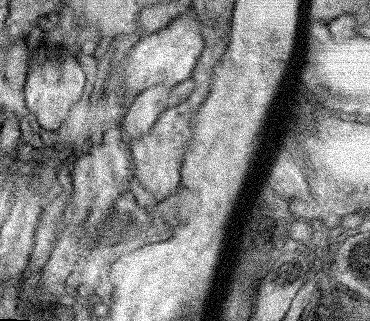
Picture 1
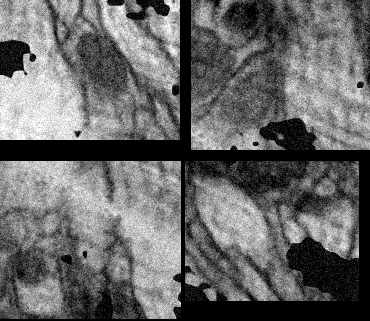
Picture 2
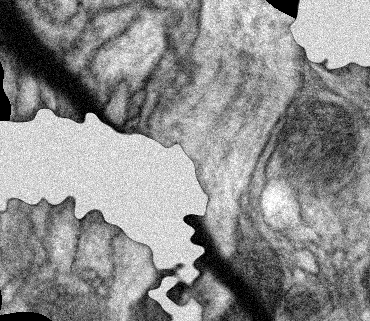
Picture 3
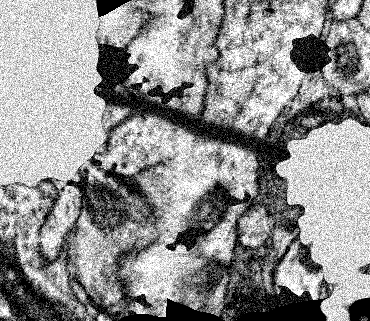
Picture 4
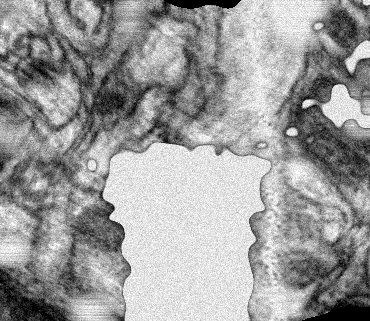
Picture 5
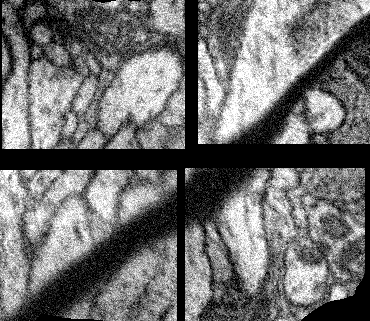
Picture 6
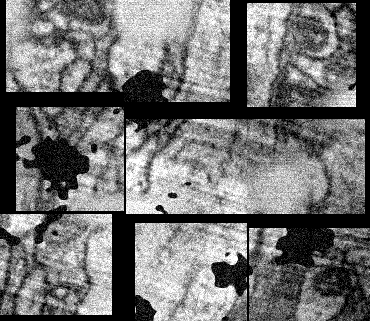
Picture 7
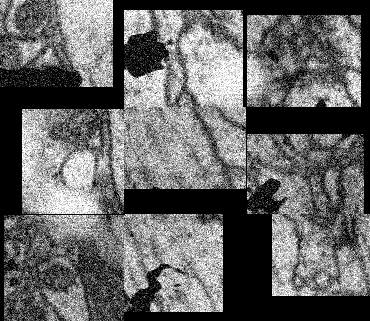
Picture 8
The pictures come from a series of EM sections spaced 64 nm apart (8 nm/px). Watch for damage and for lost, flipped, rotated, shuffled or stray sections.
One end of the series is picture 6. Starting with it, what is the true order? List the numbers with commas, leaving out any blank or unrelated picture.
6, 2, 7, 8, 1, 3, 5, 4

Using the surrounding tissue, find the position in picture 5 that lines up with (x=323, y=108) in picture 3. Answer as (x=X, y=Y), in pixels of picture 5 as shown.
(x=325, y=87)

